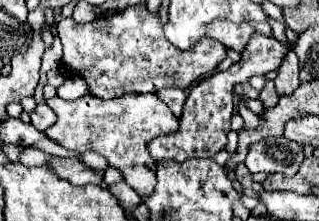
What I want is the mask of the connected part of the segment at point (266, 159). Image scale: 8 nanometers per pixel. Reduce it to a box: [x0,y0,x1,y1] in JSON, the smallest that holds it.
[245,137,303,175]

